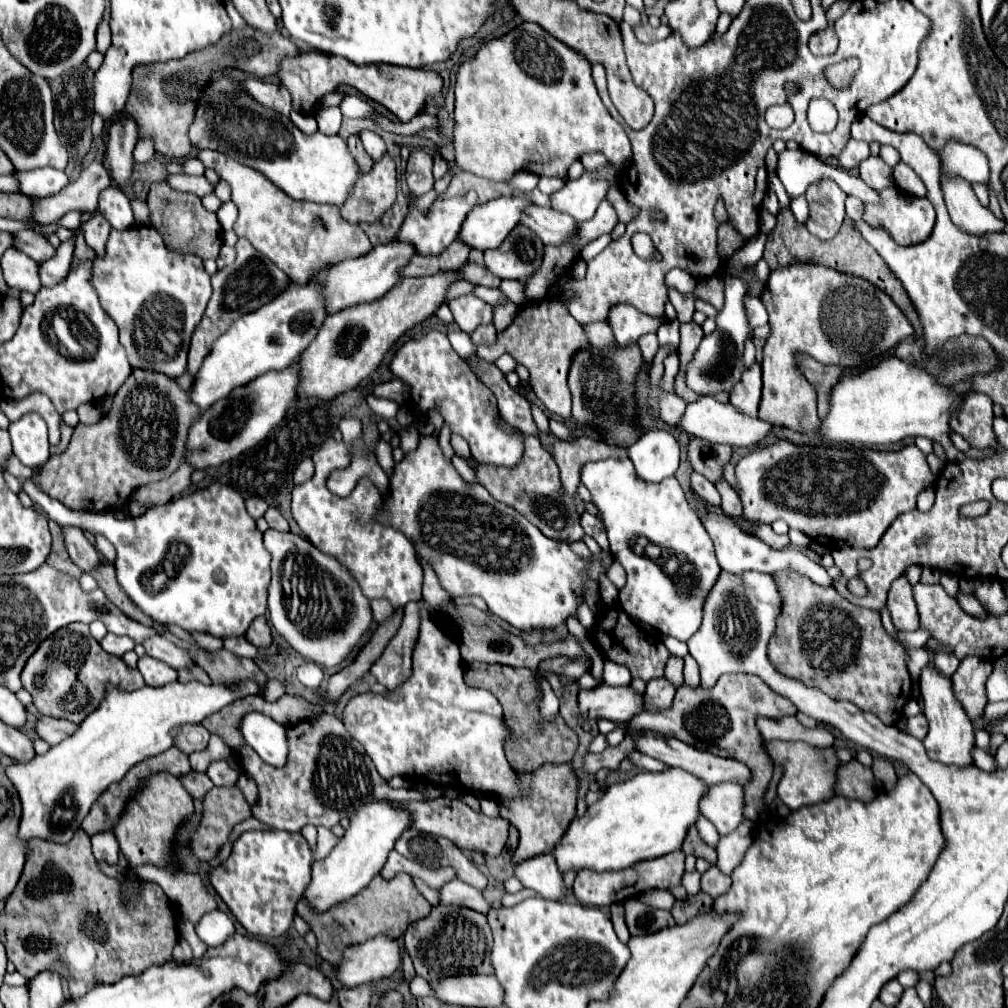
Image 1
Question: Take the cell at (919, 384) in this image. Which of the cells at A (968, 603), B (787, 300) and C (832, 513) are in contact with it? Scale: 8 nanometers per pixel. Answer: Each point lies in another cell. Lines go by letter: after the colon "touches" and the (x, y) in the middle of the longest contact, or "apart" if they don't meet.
A: apart
B: touches (818, 425)
C: touches (855, 447)

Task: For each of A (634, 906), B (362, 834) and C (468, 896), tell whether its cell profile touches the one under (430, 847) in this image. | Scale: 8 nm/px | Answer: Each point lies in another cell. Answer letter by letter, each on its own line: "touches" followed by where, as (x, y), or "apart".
A: apart
B: touches (400, 836)
C: touches (470, 885)

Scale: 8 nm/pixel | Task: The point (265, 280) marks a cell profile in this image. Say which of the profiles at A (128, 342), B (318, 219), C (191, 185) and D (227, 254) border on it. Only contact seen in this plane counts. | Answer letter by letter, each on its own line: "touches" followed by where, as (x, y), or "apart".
A: touches (198, 322)
B: touches (266, 256)
C: apart
D: touches (233, 261)

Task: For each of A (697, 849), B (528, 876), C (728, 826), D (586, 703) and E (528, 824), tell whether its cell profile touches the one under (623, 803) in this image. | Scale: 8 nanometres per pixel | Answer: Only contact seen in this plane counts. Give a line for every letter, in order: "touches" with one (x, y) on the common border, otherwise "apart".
A: touches (686, 836)
B: touches (556, 863)
C: touches (701, 799)
D: apart
E: touches (564, 833)

